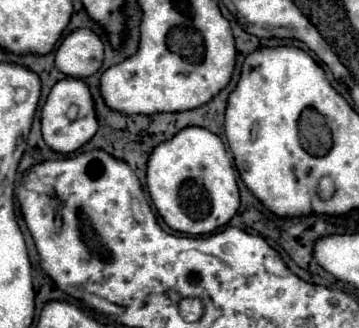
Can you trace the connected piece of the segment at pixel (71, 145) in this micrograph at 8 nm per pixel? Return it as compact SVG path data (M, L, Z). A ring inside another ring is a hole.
M62 79L58 81L44 107L42 107L42 137L46 141L46 145L52 149L52 151L58 151L58 153L74 153L78 151L80 147L84 147L96 133L98 129L98 121L96 121L96 113L94 113L94 103L92 103L92 97L90 97L90 91L86 87L86 83L82 79ZM70 105L76 105L78 107L78 117L74 121L70 121L66 117L66 111Z

